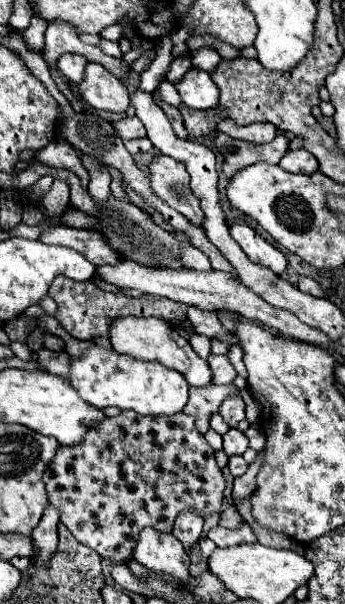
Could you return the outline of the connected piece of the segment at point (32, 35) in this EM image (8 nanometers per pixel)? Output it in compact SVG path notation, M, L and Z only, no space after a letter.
M32 17L32 25L22 31L22 39L26 43L26 47L32 51L32 53L40 53L42 47L44 47L44 31L46 31L46 23L38 17Z

